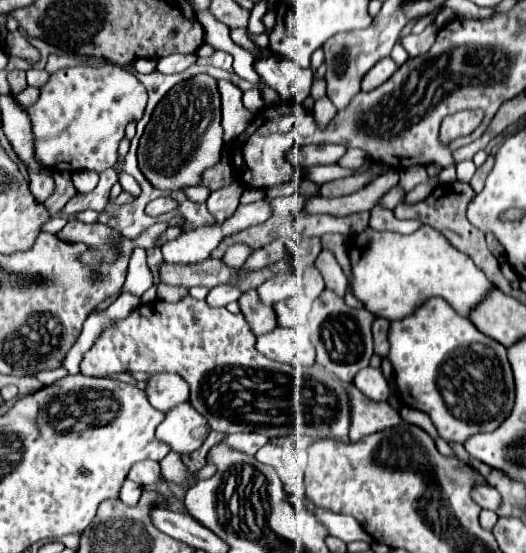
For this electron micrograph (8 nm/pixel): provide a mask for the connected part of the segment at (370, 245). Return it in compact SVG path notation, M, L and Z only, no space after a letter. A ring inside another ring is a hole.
M422 225L412 235L366 229L350 239L348 257L352 263L354 295L368 311L390 321L412 315L430 297L442 297L456 309L456 313L470 317L472 307L482 303L494 289L468 255L454 249L444 235L428 225Z

